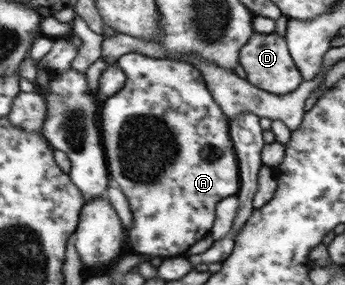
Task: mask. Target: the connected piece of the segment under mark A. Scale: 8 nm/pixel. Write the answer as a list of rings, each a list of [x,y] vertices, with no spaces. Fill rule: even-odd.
[[[130,53],[122,55],[116,64],[125,73],[126,81],[118,93],[107,97],[102,116],[102,129],[105,133],[106,153],[110,153],[110,173],[114,173],[114,177],[110,180],[122,190],[128,200],[130,211],[134,215],[134,222],[130,228],[130,252],[146,257],[146,261],[150,261],[152,257],[176,257],[210,233],[210,229],[214,225],[218,202],[226,197],[236,195],[238,189],[241,189],[241,179],[238,177],[238,159],[236,159],[236,155],[232,159],[235,147],[232,147],[233,141],[230,141],[232,135],[230,123],[228,123],[228,117],[222,113],[221,104],[213,95],[210,95],[205,76],[192,63]]]

